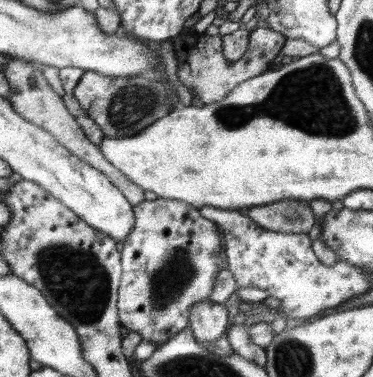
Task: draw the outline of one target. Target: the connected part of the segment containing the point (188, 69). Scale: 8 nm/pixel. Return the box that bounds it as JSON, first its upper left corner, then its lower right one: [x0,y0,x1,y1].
[169,27,285,104]

